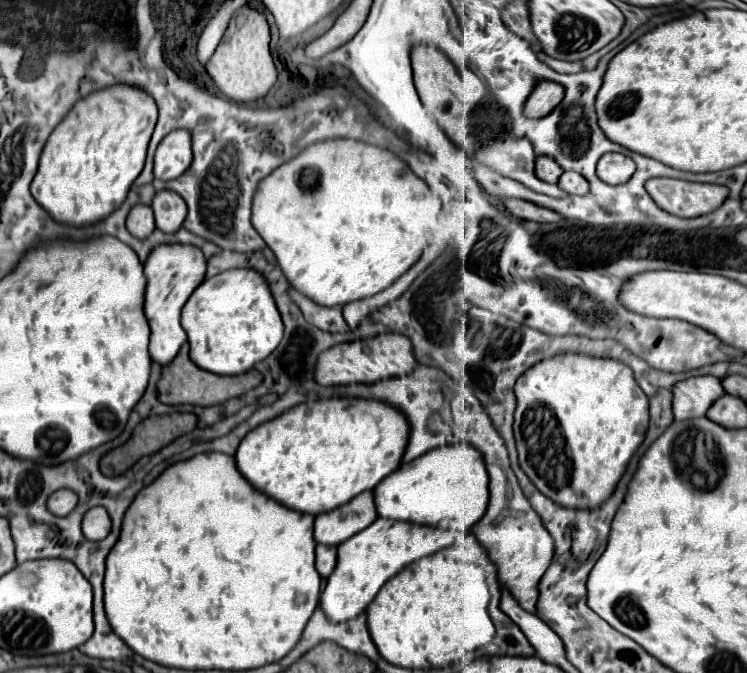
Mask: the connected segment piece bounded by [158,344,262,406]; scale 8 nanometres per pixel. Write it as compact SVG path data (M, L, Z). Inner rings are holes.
M184 344L182 350L178 352L178 356L168 366L164 366L164 370L162 370L162 378L158 382L158 398L160 398L160 402L170 404L170 406L178 406L178 404L216 406L216 404L228 402L230 398L244 396L246 392L254 390L260 384L260 380L262 380L262 374L258 370L250 370L246 374L226 376L226 378L218 376L218 374L212 374L212 372L204 372L202 368L198 368L190 360L190 356L188 356L188 344ZM206 380L212 380L212 382L206 382ZM220 380L228 380L228 382L220 382Z

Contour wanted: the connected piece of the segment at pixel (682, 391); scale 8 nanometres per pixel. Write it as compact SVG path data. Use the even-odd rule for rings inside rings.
M698 376L678 382L674 388L674 418L684 422L688 418L702 418L708 412L708 406L726 394L720 380L714 376Z

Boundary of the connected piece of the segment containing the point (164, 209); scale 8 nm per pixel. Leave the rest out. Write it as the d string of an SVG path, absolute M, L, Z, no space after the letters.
M162 190L154 196L152 210L156 218L156 228L164 234L176 234L182 228L184 218L188 214L186 202L176 192L168 190Z

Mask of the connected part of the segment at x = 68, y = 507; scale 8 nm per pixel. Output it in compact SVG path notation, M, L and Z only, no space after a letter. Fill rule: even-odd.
M58 490L48 498L48 510L56 516L68 516L76 508L76 496L72 490Z

